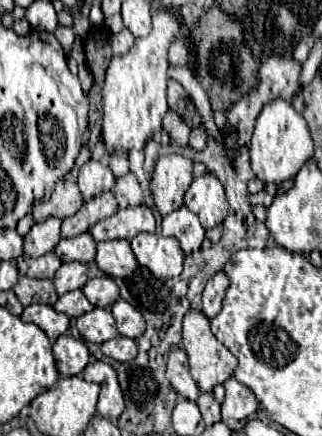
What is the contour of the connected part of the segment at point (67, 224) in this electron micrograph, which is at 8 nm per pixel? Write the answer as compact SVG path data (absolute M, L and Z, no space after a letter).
M103 192L93 200L85 202L77 214L63 220L61 238L75 238L83 232L89 232L91 226L95 226L103 218L113 216L115 212L117 212L117 204L113 192Z

